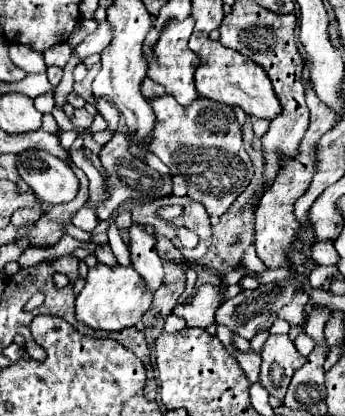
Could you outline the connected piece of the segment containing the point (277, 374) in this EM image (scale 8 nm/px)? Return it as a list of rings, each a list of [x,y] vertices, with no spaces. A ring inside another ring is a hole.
[[[270,335],[262,347],[262,371],[260,385],[274,397],[282,399],[292,379],[294,369],[304,365],[304,357],[296,351],[294,341],[288,335]]]

